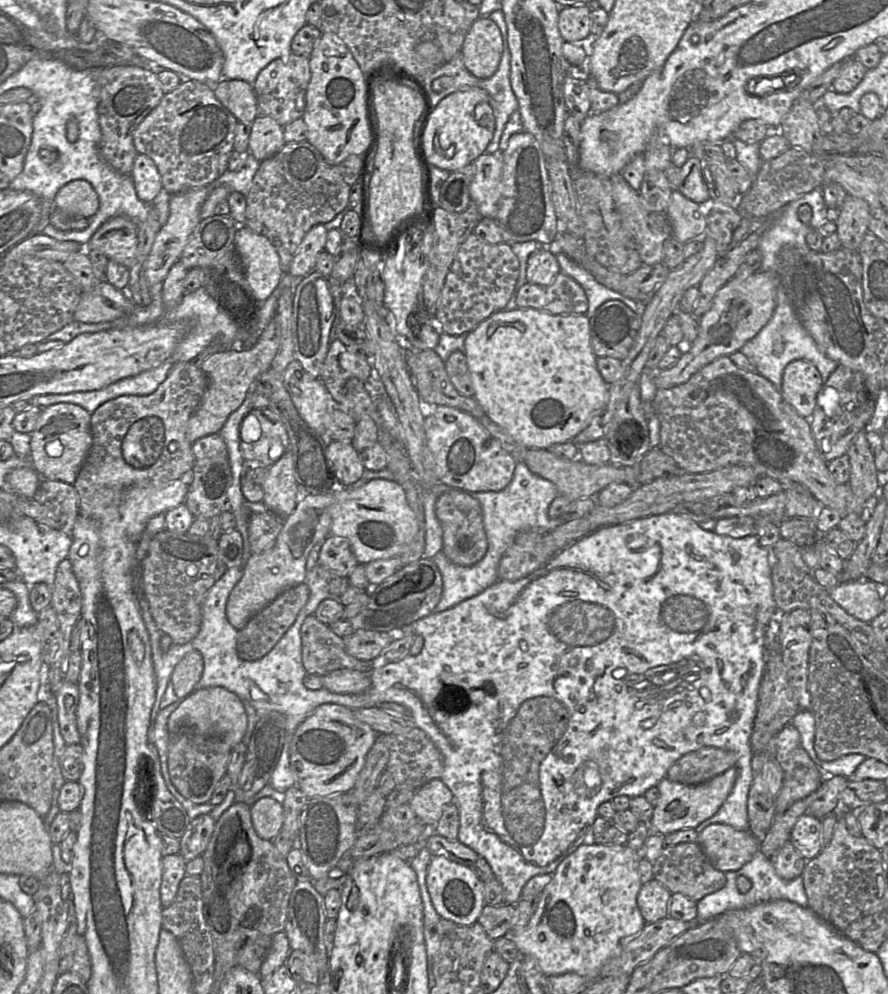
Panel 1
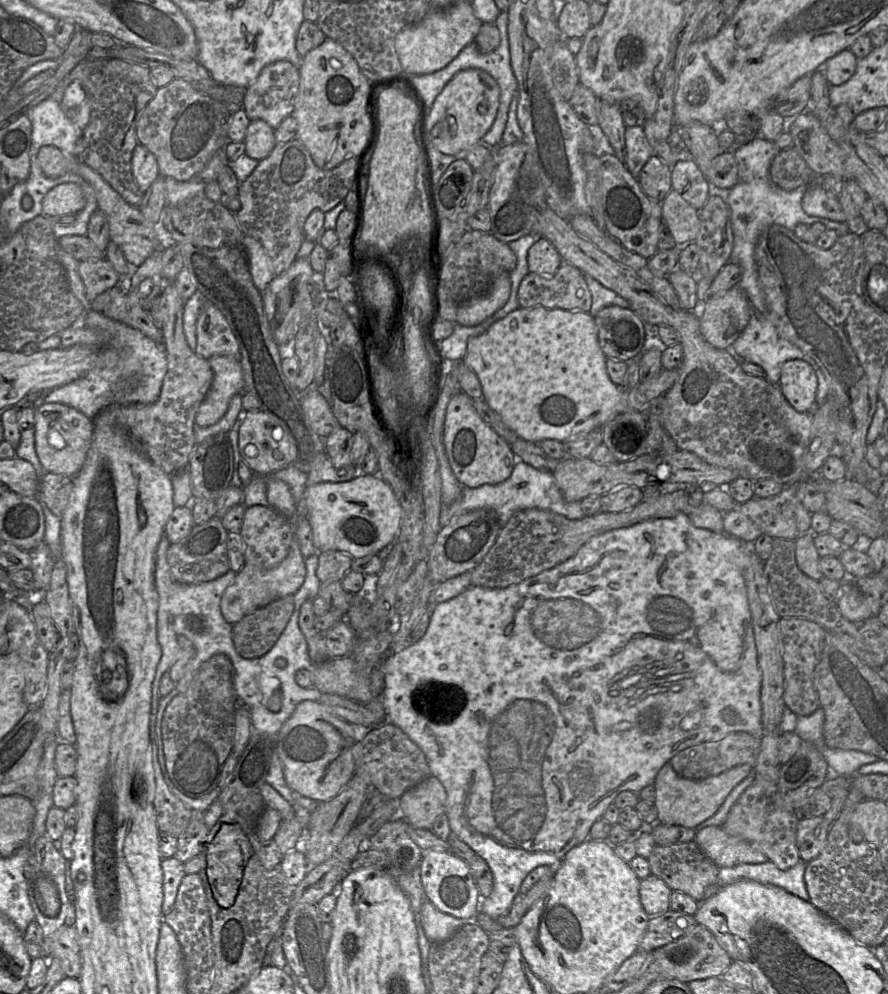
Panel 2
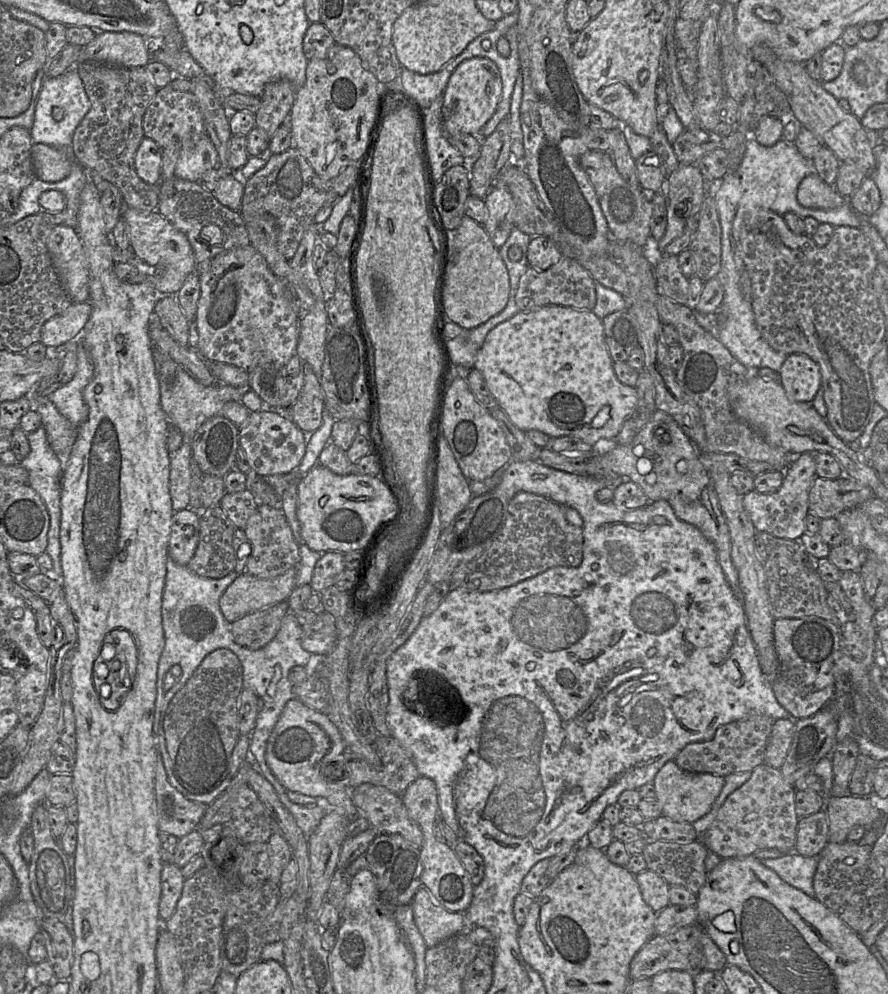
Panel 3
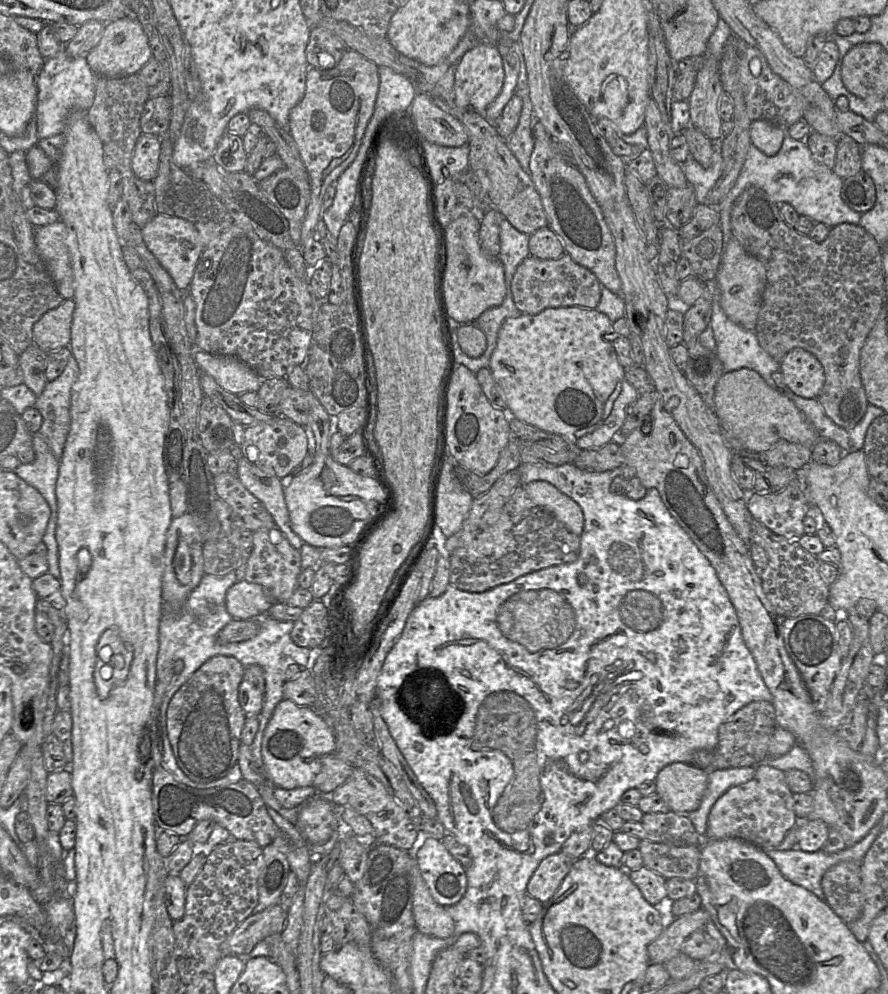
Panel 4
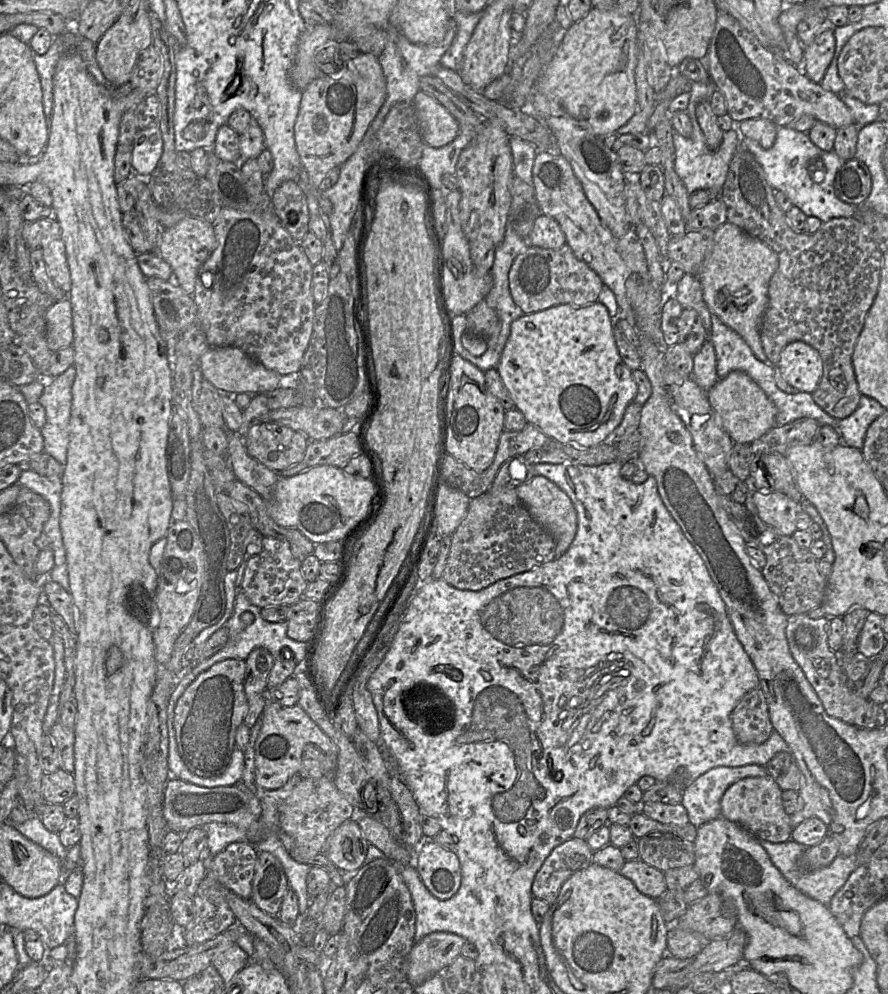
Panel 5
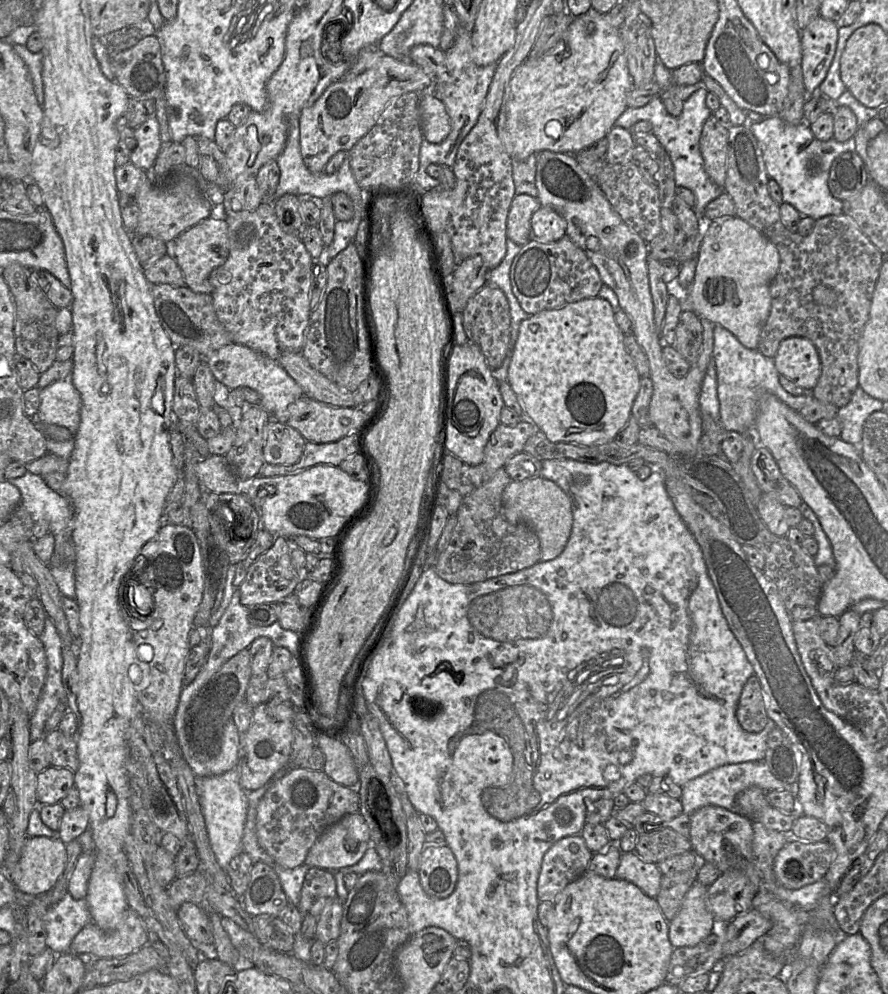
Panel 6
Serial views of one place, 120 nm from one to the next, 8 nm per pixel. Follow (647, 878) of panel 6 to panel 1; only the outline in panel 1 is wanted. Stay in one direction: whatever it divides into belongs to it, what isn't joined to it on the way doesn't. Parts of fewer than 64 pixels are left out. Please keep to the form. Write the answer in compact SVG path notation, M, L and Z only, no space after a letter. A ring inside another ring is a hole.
M659 881L642 884L637 902L645 923L654 923L669 915L672 893Z

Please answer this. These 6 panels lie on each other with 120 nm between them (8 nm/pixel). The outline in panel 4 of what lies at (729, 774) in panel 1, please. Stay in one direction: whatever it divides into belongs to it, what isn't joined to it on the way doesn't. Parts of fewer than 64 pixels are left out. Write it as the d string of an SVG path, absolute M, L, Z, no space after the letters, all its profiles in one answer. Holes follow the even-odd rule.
M671 763L657 774L655 779L656 793L664 799L671 811L688 814L699 807L708 786L709 772L690 763Z

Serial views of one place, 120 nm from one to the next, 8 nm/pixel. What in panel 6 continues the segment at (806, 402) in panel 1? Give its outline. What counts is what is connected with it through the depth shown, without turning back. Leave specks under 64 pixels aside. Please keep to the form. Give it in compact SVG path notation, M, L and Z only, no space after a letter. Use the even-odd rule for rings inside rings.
M801 336L785 338L773 359L780 375L812 393L821 375L821 361L809 339Z

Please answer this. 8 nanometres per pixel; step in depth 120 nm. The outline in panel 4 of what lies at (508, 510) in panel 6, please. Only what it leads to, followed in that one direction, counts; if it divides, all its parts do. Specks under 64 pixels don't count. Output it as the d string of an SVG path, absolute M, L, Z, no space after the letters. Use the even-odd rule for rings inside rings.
M532 481L523 486L529 498L546 509L571 532L581 536L584 530L584 515L581 507L570 497L546 481Z

